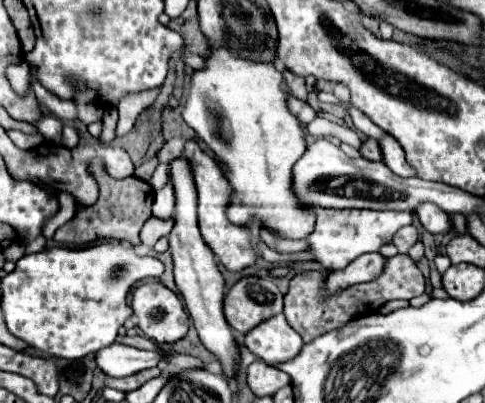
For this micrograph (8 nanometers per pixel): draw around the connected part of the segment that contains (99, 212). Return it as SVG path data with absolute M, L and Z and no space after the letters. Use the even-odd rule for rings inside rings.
M93 159L89 163L89 171L99 185L97 203L91 207L79 207L75 217L55 231L53 239L65 245L87 245L97 239L115 239L115 241L127 241L133 247L137 247L141 243L139 231L143 223L151 217L151 203L155 195L151 185L137 177L127 177L127 179L117 181L105 173L105 165L99 159Z

